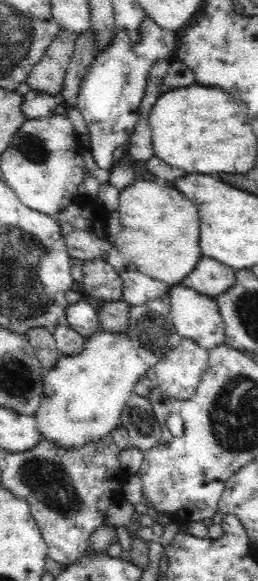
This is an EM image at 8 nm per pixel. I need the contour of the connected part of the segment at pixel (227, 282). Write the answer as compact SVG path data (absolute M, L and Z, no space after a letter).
M203 257L181 285L215 298L233 287L236 283L235 273L236 271L229 266L217 263L215 259Z

